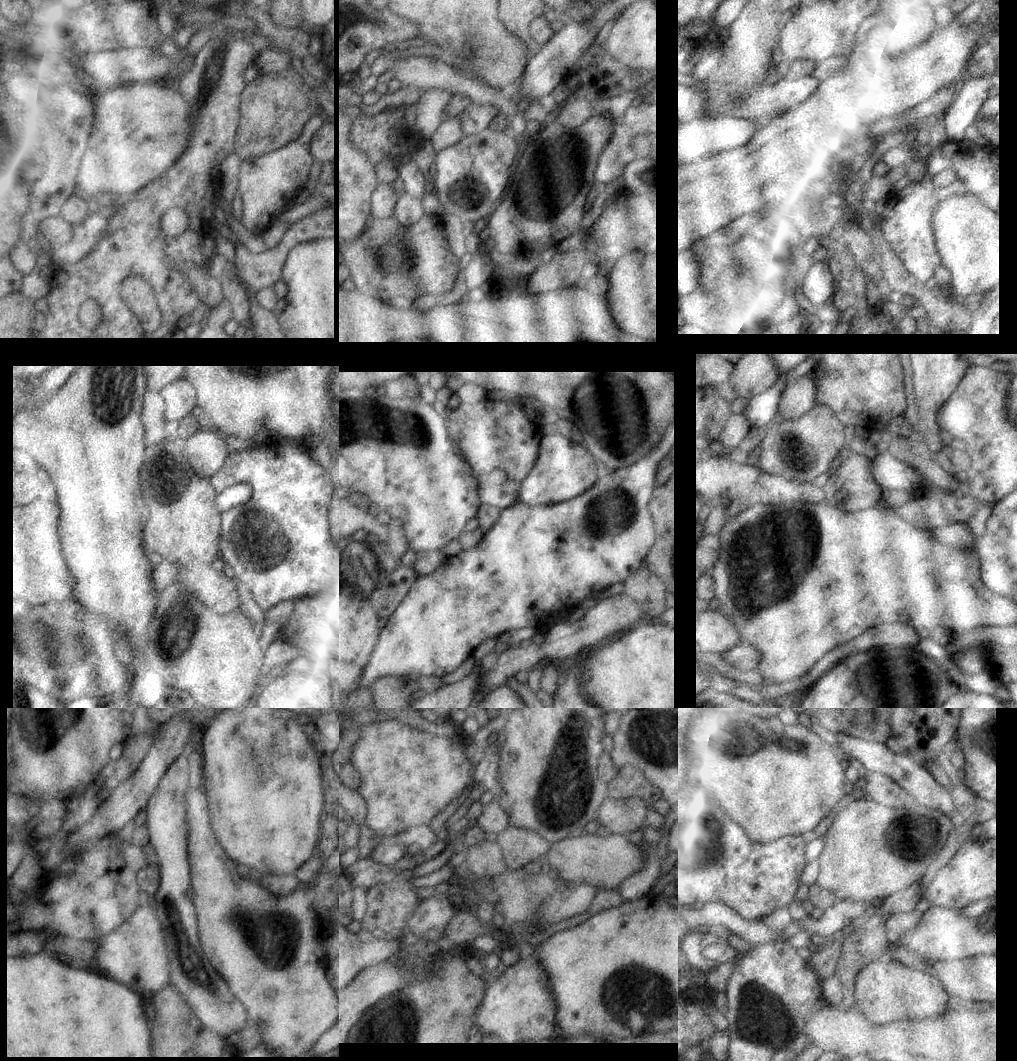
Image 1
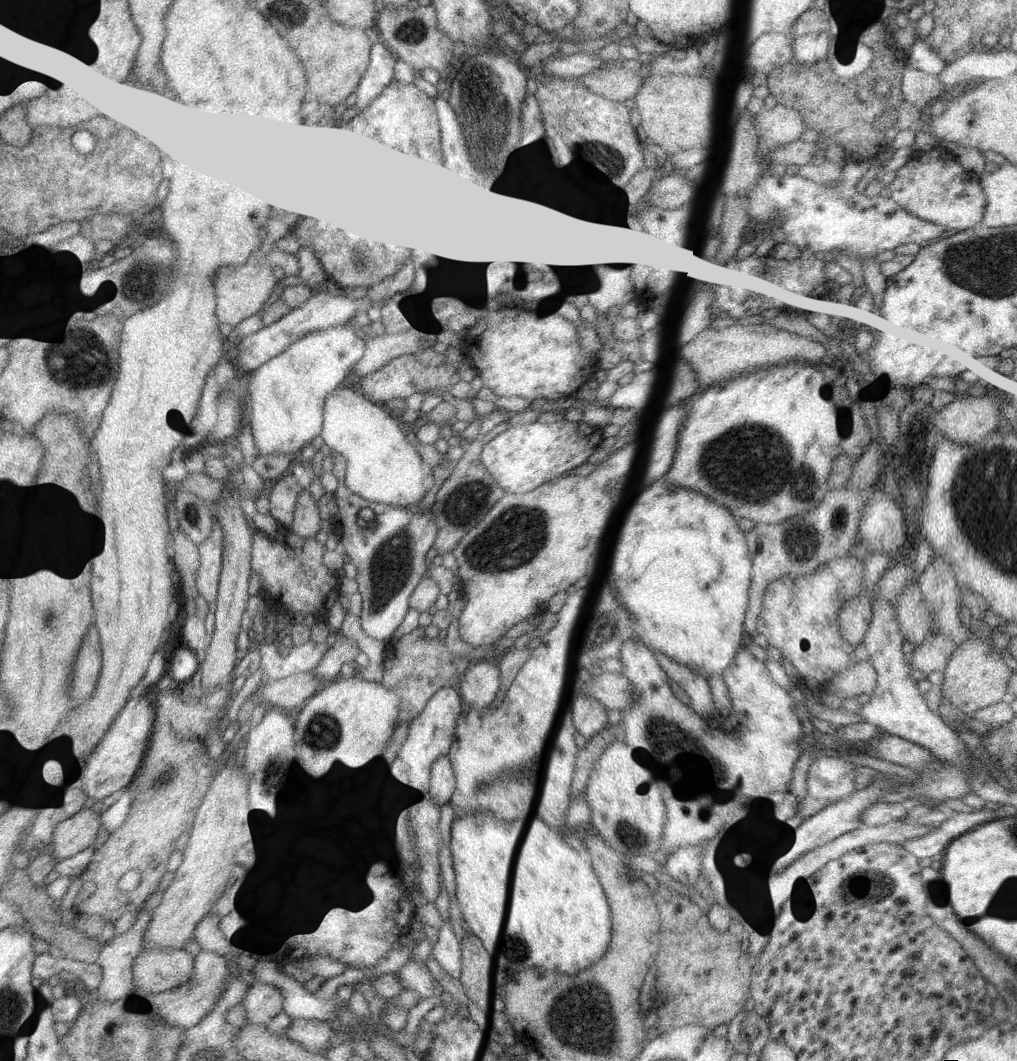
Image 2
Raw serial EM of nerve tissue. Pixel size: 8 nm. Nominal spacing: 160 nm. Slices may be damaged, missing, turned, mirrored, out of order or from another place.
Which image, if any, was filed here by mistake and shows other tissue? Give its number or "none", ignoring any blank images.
none

